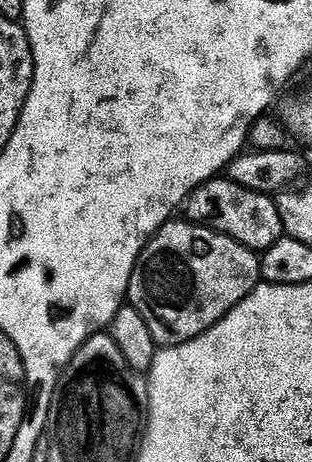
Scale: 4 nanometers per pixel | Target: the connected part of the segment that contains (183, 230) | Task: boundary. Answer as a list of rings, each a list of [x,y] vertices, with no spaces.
[[[173,219],[149,236],[128,284],[127,304],[133,305],[146,319],[150,335],[154,335],[157,346],[181,345],[202,335],[211,325],[219,323],[238,303],[242,303],[261,284],[260,257],[242,243],[226,235],[195,225],[187,219]]]

